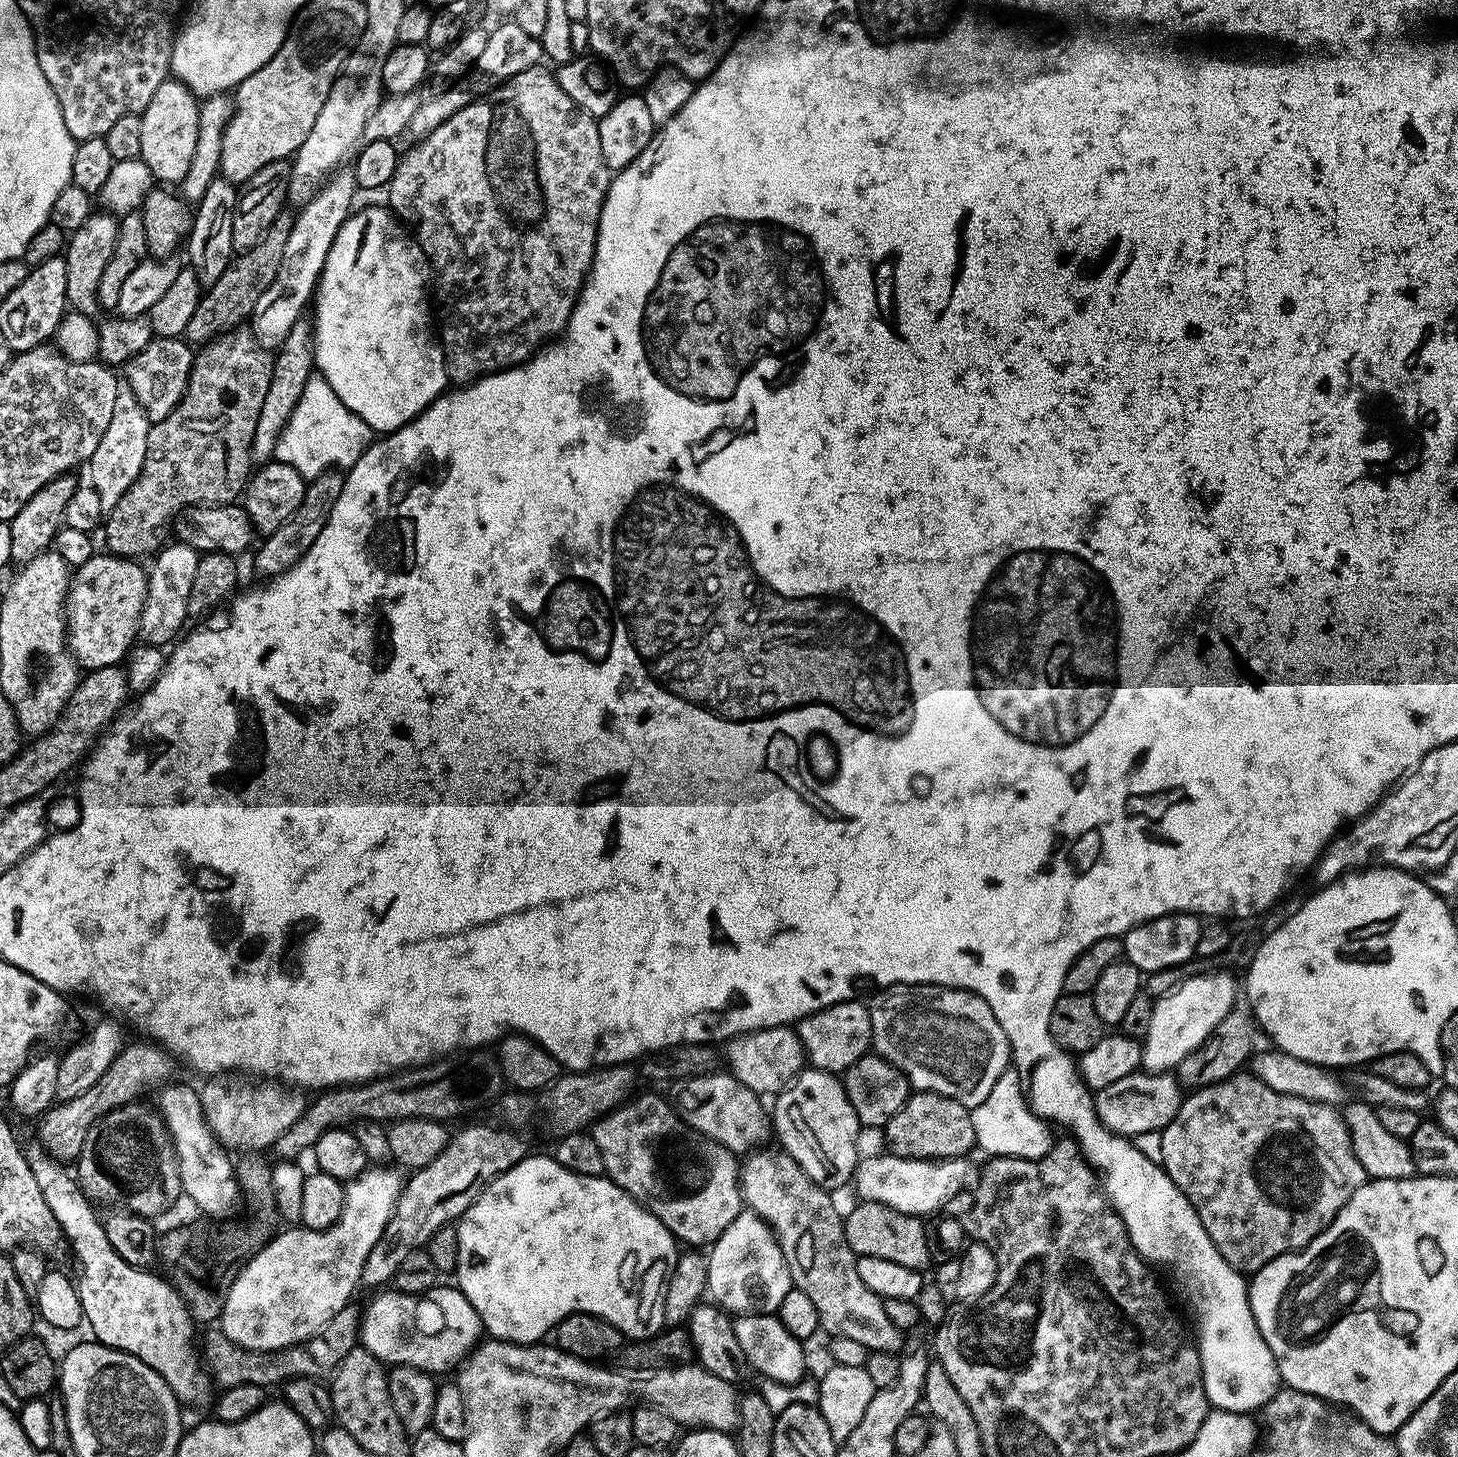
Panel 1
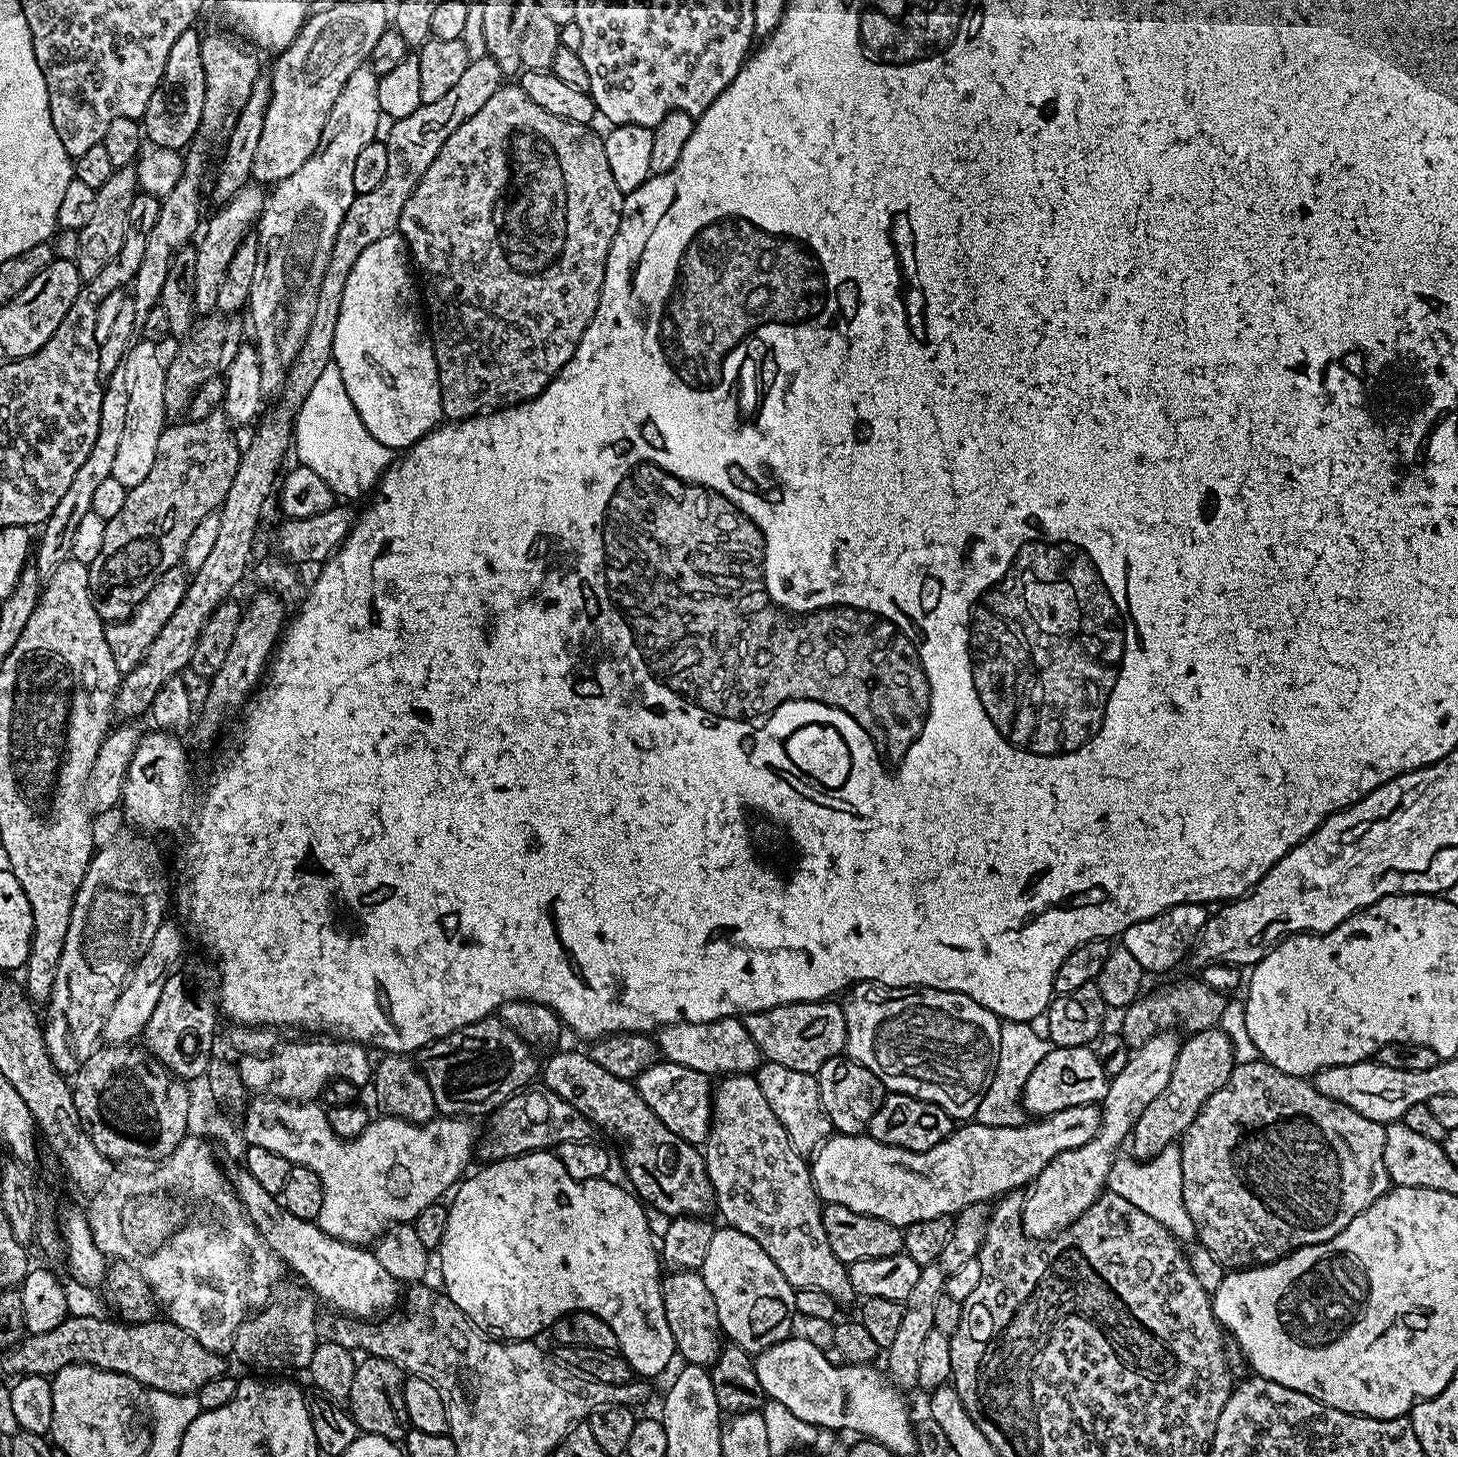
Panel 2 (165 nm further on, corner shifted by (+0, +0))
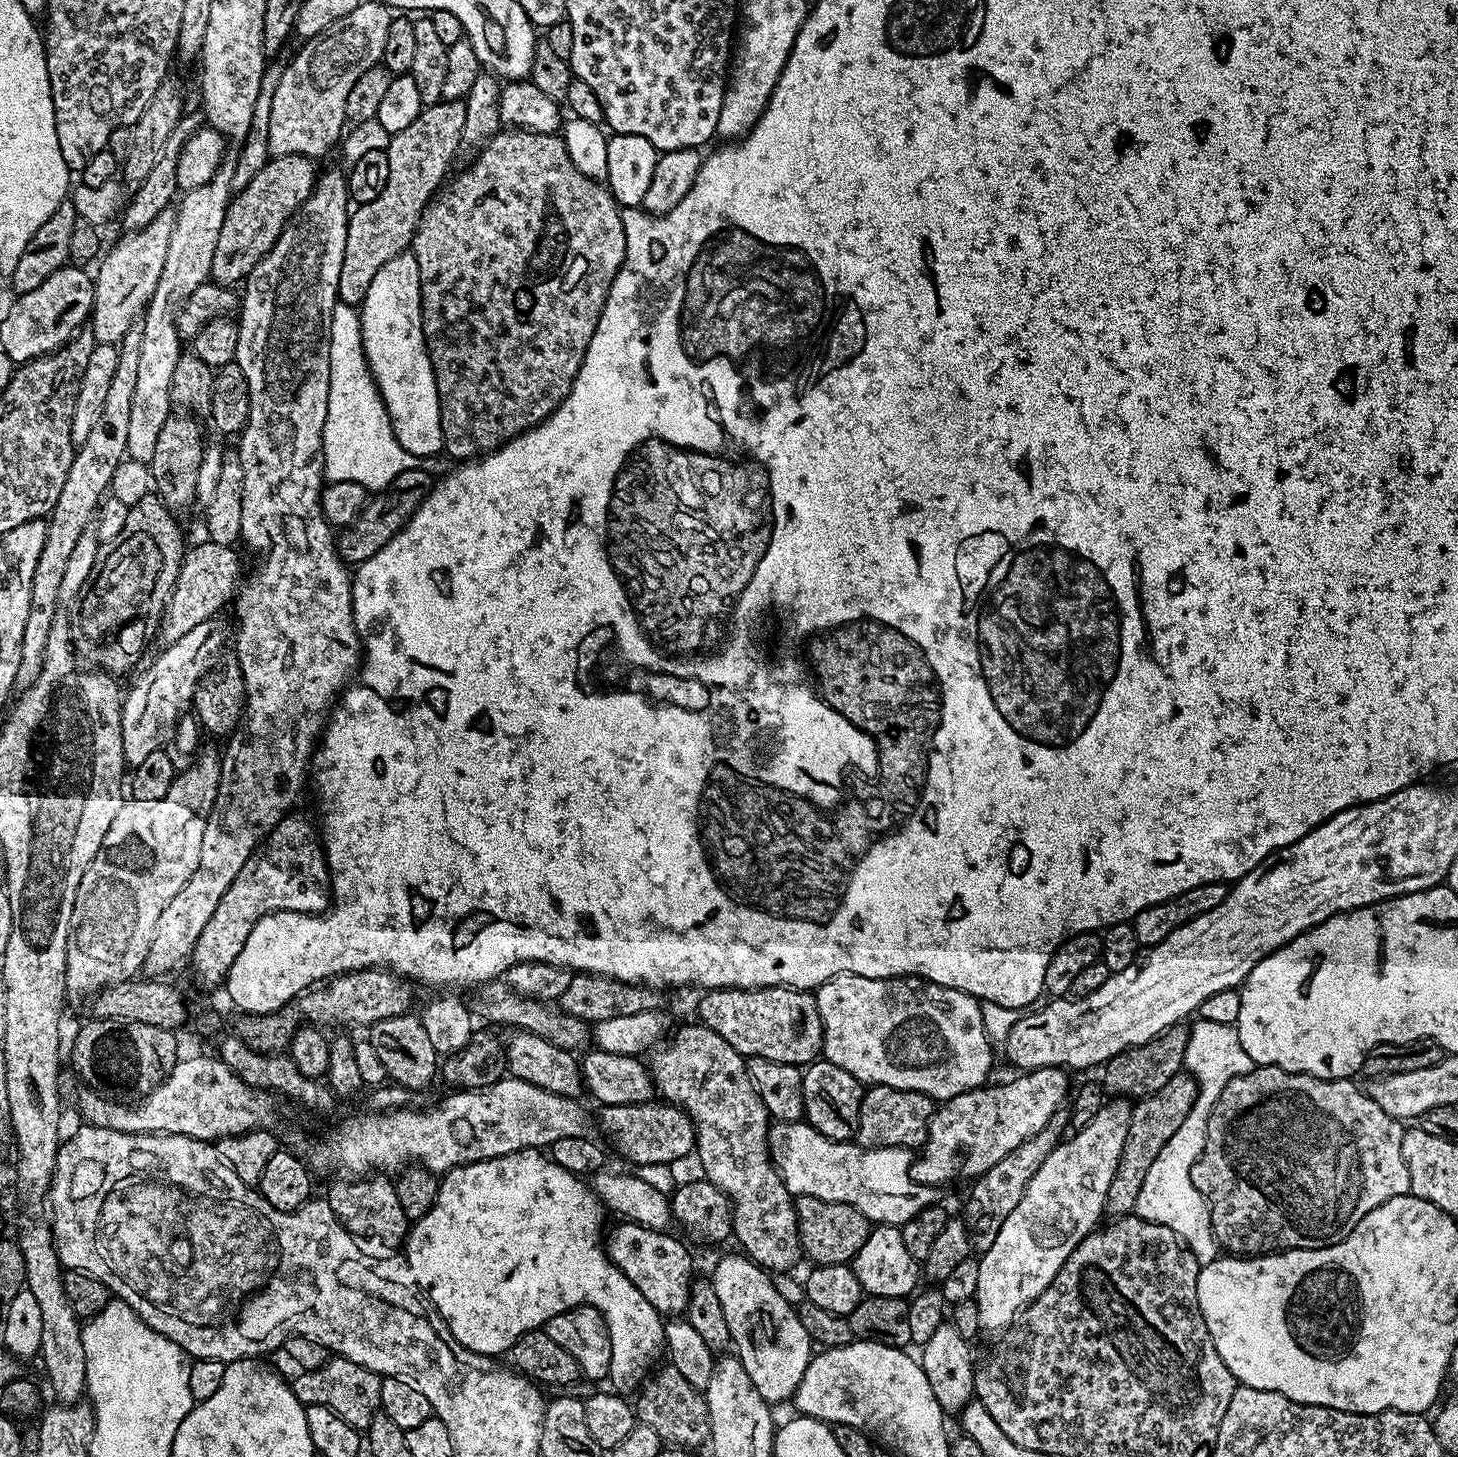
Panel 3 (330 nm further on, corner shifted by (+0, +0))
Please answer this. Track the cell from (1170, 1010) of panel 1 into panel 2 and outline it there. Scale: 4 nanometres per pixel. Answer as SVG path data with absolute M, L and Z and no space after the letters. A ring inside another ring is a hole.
M1160 1030L1145 1045L1135 1049L1128 1057L1126 1068L1107 1081L1108 1093L1102 1096L1100 1129L1095 1138L1086 1142L1086 1146L1058 1154L1036 1175L1024 1196L1024 1231L1029 1236L1051 1238L1063 1232L1105 1191L1110 1166L1121 1151L1120 1143L1131 1137L1142 1110L1146 1110L1146 1106L1166 1090L1166 1082L1170 1082L1181 1041L1166 1031Z

